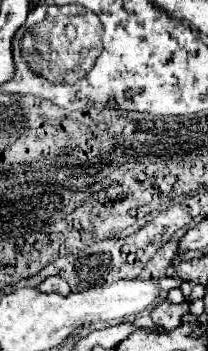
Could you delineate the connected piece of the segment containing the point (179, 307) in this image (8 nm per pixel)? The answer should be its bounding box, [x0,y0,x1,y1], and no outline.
[151,302,189,330]

